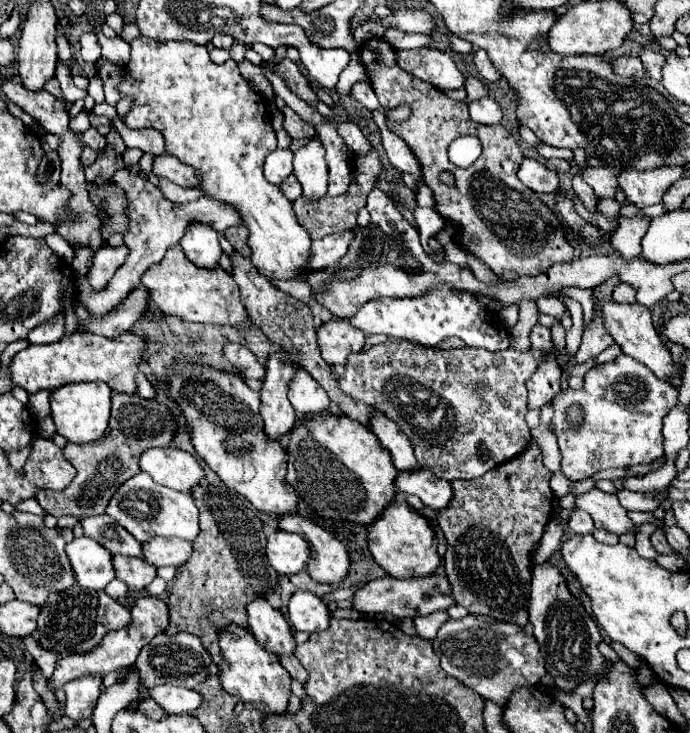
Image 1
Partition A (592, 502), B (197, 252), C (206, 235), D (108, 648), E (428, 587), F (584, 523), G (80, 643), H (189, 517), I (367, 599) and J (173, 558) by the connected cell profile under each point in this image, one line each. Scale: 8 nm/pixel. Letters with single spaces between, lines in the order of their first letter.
A
B C
D
E I
F
G
H
J

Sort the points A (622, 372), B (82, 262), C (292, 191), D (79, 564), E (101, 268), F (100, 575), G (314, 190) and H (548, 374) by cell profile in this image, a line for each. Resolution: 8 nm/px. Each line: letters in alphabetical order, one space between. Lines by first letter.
A
B
C
D F
E
G
H

